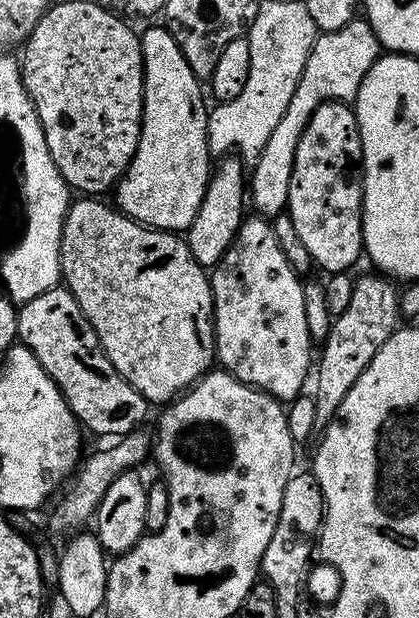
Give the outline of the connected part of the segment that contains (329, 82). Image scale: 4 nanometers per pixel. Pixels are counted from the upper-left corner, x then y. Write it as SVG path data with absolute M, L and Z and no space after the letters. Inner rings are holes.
M354 19L350 23L346 23L346 27L338 27L338 31L320 33L317 36L316 43L306 61L302 79L294 91L294 99L290 99L290 107L286 115L282 115L282 123L278 123L278 127L274 127L274 135L270 135L270 139L266 139L266 143L259 146L258 149L260 158L256 161L256 170L252 173L252 181L250 177L250 205L251 208L252 205L256 208L255 212L259 216L265 219L276 219L279 213L283 214L287 210L292 164L296 158L296 148L300 137L307 129L308 122L316 116L317 109L328 101L355 102L362 87L362 79L366 79L370 67L375 63L376 58L381 56L381 53L380 40L377 39L376 32L373 31L372 24L367 19Z

